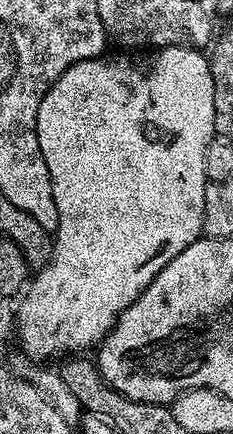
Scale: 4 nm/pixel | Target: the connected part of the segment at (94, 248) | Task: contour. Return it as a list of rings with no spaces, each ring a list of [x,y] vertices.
[[[170,46],[158,48],[147,54],[140,54],[132,61],[128,54],[108,56],[101,54],[78,62],[66,69],[56,81],[49,86],[42,102],[38,106],[36,133],[46,170],[52,179],[52,203],[54,205],[54,239],[52,241],[52,261],[39,269],[27,285],[28,297],[20,304],[20,313],[16,316],[16,332],[20,335],[20,348],[32,362],[52,362],[55,356],[67,357],[80,354],[83,348],[95,349],[116,324],[117,318],[134,301],[140,298],[146,285],[163,270],[170,261],[186,246],[201,239],[204,232],[204,186],[209,183],[204,172],[206,146],[214,139],[216,132],[216,111],[214,110],[214,78],[209,57],[198,48]]]

